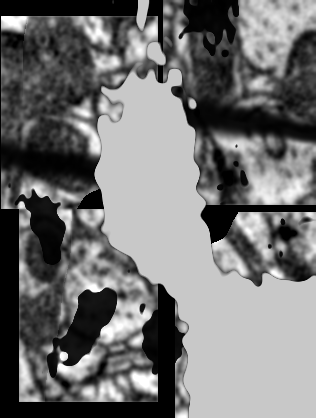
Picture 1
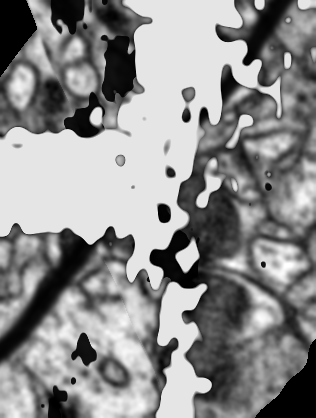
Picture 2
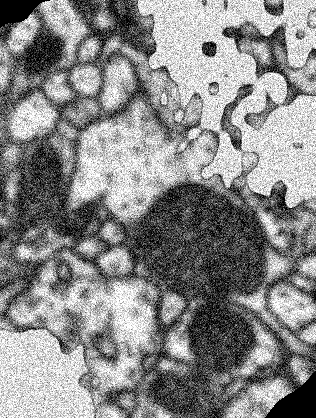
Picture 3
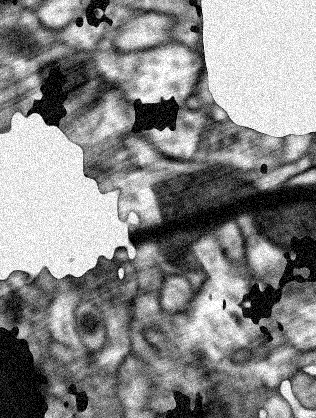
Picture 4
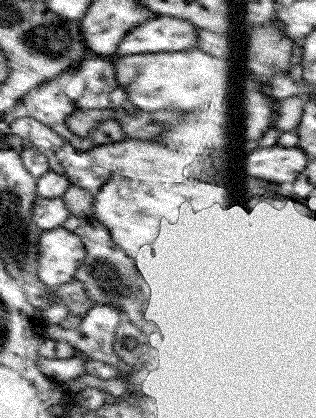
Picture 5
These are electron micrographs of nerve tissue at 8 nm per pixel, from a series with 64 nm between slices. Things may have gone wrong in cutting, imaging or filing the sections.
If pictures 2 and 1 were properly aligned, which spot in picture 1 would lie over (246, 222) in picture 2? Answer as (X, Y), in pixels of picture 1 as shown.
(100, 73)

